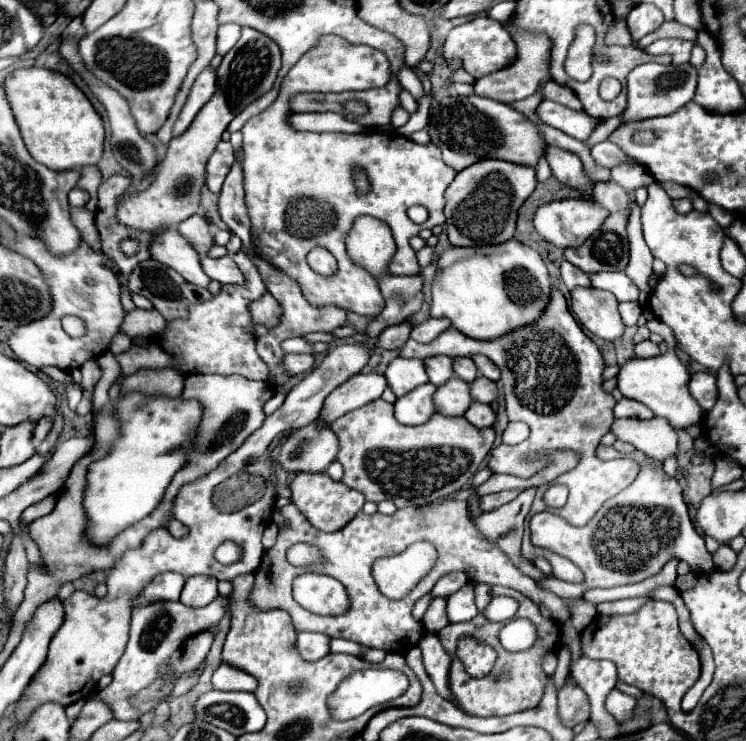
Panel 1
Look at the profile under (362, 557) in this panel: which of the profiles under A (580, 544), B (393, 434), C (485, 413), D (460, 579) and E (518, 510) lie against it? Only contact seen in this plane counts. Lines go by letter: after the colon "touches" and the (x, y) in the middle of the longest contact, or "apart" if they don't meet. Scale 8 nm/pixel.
A: touches (550, 590)
B: touches (420, 506)
C: apart
D: touches (447, 574)
E: touches (502, 550)

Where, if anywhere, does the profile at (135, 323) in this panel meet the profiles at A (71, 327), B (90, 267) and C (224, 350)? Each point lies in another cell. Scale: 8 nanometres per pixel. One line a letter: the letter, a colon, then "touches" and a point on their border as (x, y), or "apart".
A: apart
B: touches (122, 321)
C: touches (162, 333)

